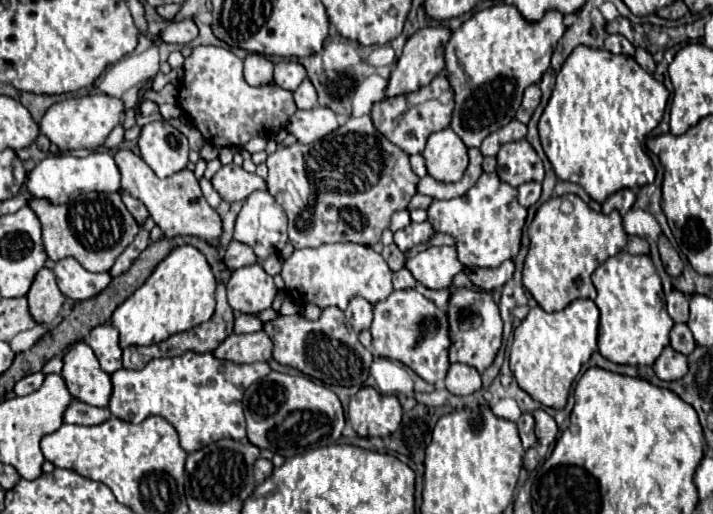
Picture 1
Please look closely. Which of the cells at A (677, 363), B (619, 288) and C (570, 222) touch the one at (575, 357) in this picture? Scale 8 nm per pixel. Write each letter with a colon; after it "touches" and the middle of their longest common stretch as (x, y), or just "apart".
A: apart
B: touches (598, 323)
C: touches (565, 306)

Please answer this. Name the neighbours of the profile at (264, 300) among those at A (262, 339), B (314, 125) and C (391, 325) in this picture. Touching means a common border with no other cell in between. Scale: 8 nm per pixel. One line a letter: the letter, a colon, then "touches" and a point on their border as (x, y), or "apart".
A: apart
B: apart
C: apart

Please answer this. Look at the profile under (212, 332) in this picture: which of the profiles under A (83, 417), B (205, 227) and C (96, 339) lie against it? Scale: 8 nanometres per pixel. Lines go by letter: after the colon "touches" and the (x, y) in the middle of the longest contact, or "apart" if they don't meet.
A: apart
B: apart
C: touches (121, 358)

